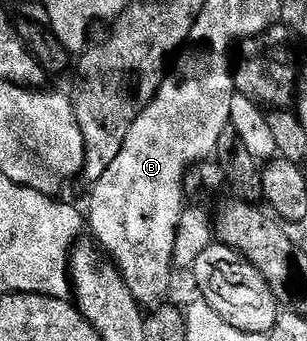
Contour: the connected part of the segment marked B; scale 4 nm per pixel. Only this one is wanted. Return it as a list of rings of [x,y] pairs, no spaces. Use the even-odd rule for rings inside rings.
[[[185,60],[181,65],[172,69],[171,75],[161,83],[161,89],[157,92],[157,96],[146,108],[141,111],[139,118],[135,118],[135,122],[131,126],[131,130],[127,130],[127,138],[123,142],[123,150],[119,150],[115,162],[111,162],[111,166],[107,166],[107,170],[103,170],[103,178],[92,181],[91,188],[93,193],[89,196],[89,210],[87,208],[87,228],[91,233],[92,239],[95,241],[102,253],[121,271],[123,282],[127,284],[127,290],[131,292],[137,303],[142,306],[157,306],[162,303],[161,300],[169,292],[169,283],[175,275],[175,267],[173,255],[175,254],[177,227],[180,224],[181,215],[184,214],[187,207],[187,199],[184,194],[184,176],[189,168],[200,165],[207,158],[210,159],[216,150],[216,143],[219,142],[219,136],[223,130],[230,127],[229,119],[231,118],[231,98],[235,94],[233,86],[233,68],[225,60]]]

